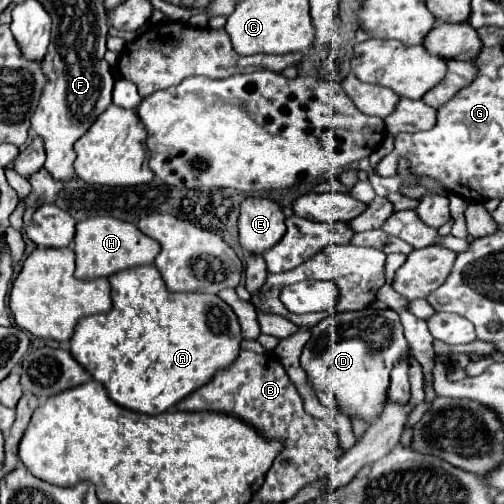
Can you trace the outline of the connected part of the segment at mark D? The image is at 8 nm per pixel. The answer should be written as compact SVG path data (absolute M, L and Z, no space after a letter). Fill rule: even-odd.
M367 306L351 312L335 312L309 328L311 338L303 348L301 366L315 388L331 388L339 400L339 412L361 416L373 424L383 412L385 392L389 388L389 372L403 354L409 352L409 342L403 336L403 326L397 312Z

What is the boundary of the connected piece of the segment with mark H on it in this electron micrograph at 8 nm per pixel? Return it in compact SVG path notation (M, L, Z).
M93 216L77 223L75 232L75 276L81 280L95 280L95 278L109 278L117 272L153 264L155 254L159 254L159 242L147 238L135 224L117 220L113 216Z

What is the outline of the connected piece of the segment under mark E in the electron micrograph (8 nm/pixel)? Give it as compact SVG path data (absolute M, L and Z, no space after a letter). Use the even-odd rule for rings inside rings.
M249 196L239 206L239 240L247 254L263 254L285 234L285 214L279 202Z

